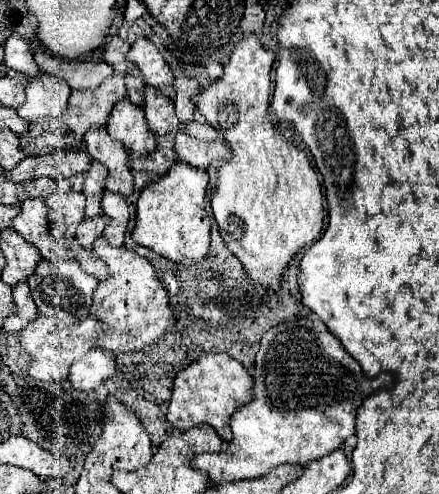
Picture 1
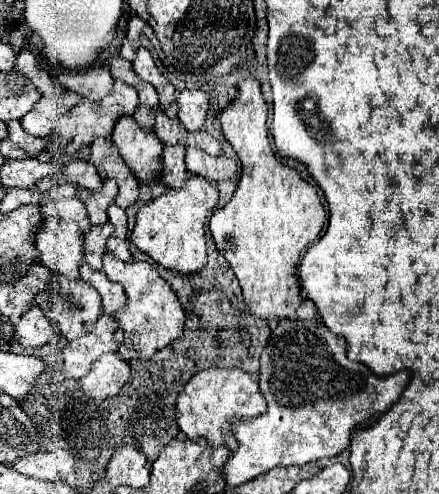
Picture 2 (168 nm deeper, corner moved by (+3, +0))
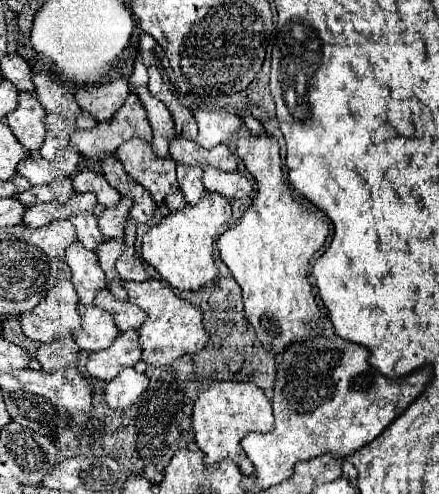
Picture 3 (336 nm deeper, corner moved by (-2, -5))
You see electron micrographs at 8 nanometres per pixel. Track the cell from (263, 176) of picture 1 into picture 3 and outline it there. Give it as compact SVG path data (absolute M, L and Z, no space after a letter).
M269 135L237 141L237 153L259 185L259 195L237 227L219 239L219 253L243 289L243 313L265 349L283 353L291 343L309 337L333 337L333 325L315 303L309 283L309 261L327 239L327 225L303 207L287 189L279 165L279 145Z

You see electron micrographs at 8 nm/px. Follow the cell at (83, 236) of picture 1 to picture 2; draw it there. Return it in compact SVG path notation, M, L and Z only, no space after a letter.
M110 222L104 226L90 226L88 232L84 232L84 258L90 264L92 270L102 270L102 252L106 250L106 238L114 232Z

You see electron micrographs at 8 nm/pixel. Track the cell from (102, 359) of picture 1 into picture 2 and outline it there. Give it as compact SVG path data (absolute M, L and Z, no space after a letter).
M102 354L92 370L78 380L80 390L92 398L112 398L128 382L130 366L118 354Z

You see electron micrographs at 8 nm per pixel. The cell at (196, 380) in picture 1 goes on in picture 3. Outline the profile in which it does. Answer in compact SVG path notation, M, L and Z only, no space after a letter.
M221 381L203 391L195 401L193 429L195 429L195 441L205 453L207 465L231 459L241 469L241 473L249 477L253 475L253 463L245 455L241 439L251 431L259 433L273 431L273 407L271 401L265 397L263 389L259 389L251 381Z

